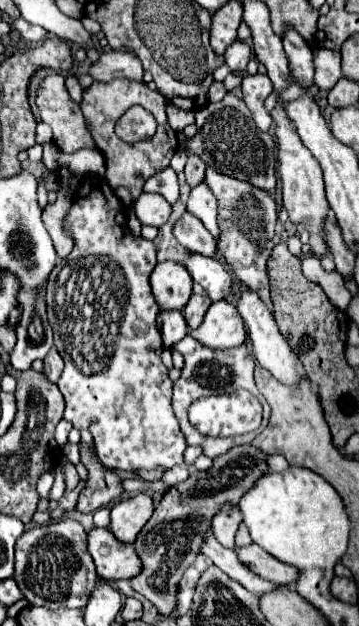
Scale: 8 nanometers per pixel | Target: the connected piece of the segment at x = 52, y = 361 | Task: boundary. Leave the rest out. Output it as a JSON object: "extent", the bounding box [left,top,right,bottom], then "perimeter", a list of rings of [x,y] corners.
{"extent":[44,347,64,383],"perimeter":[[[52,347],[50,353],[46,355],[44,359],[44,375],[52,381],[52,383],[58,383],[60,375],[62,375],[62,369],[64,369],[64,361],[62,357],[58,355],[58,351]]]}

